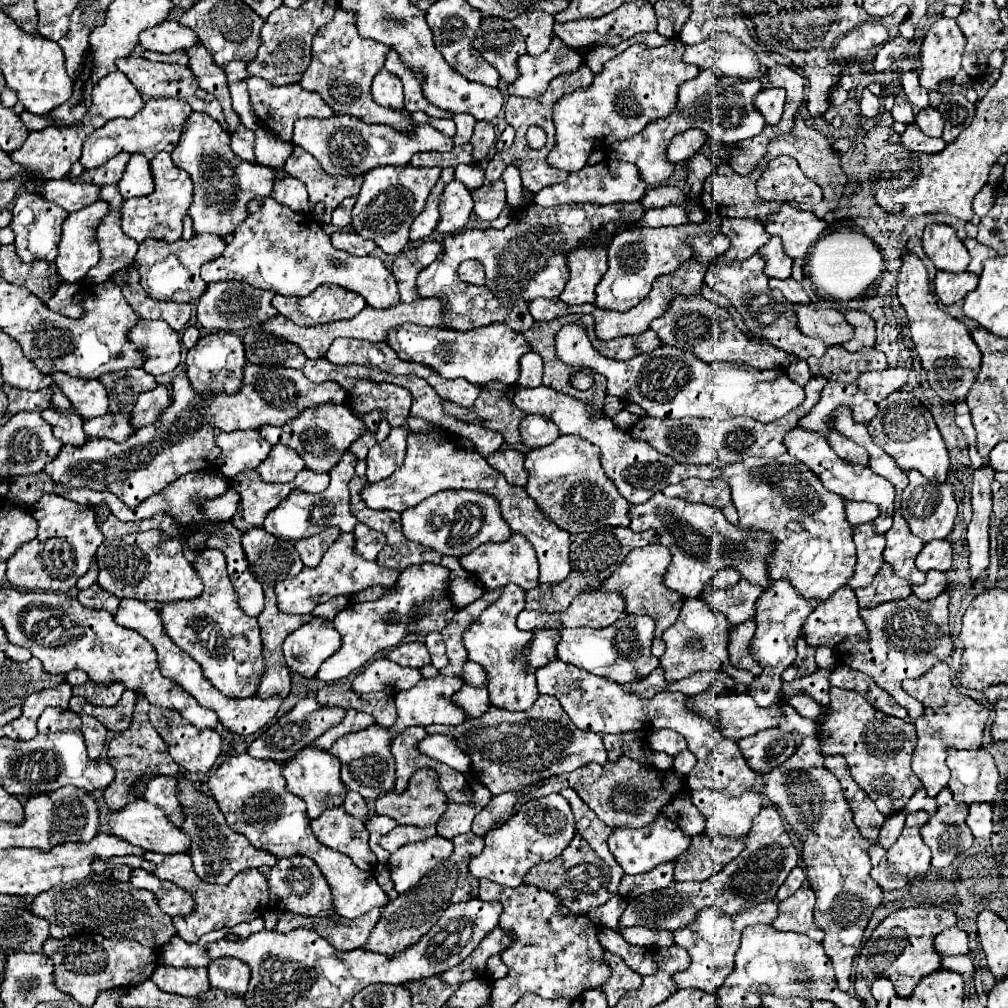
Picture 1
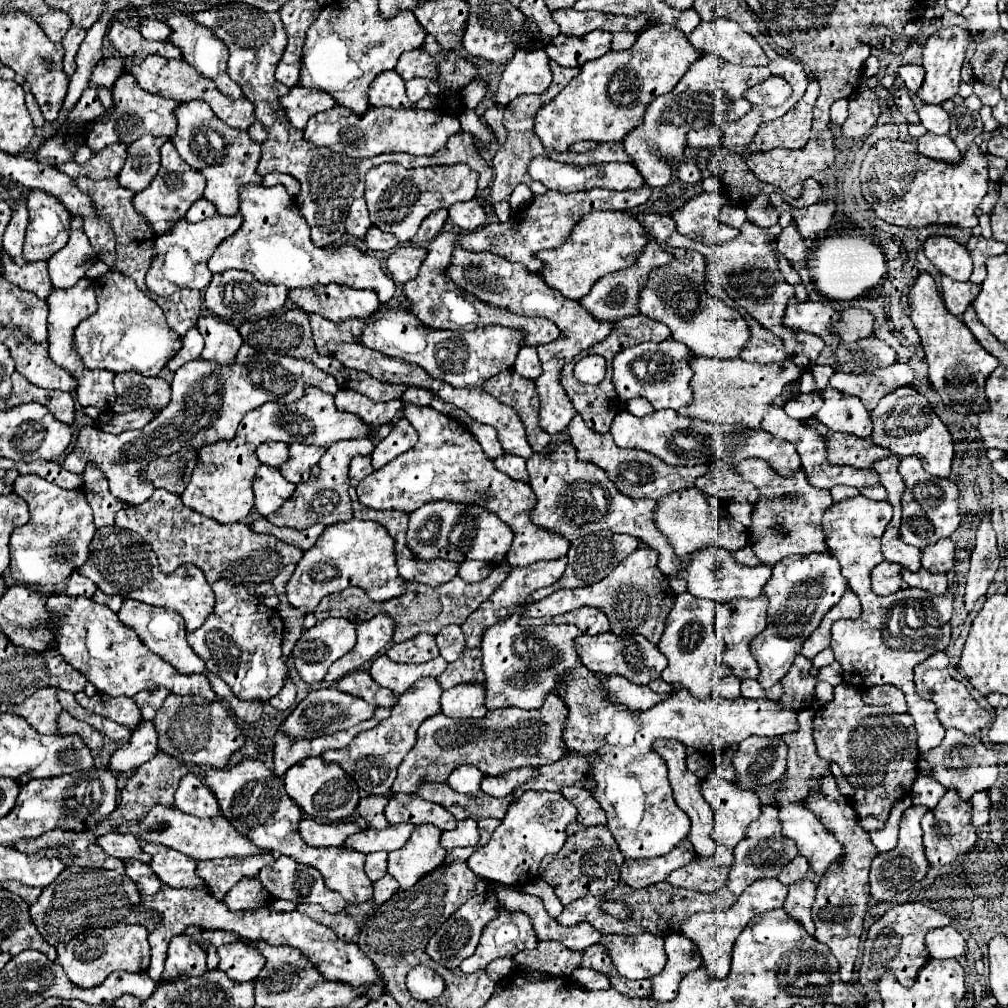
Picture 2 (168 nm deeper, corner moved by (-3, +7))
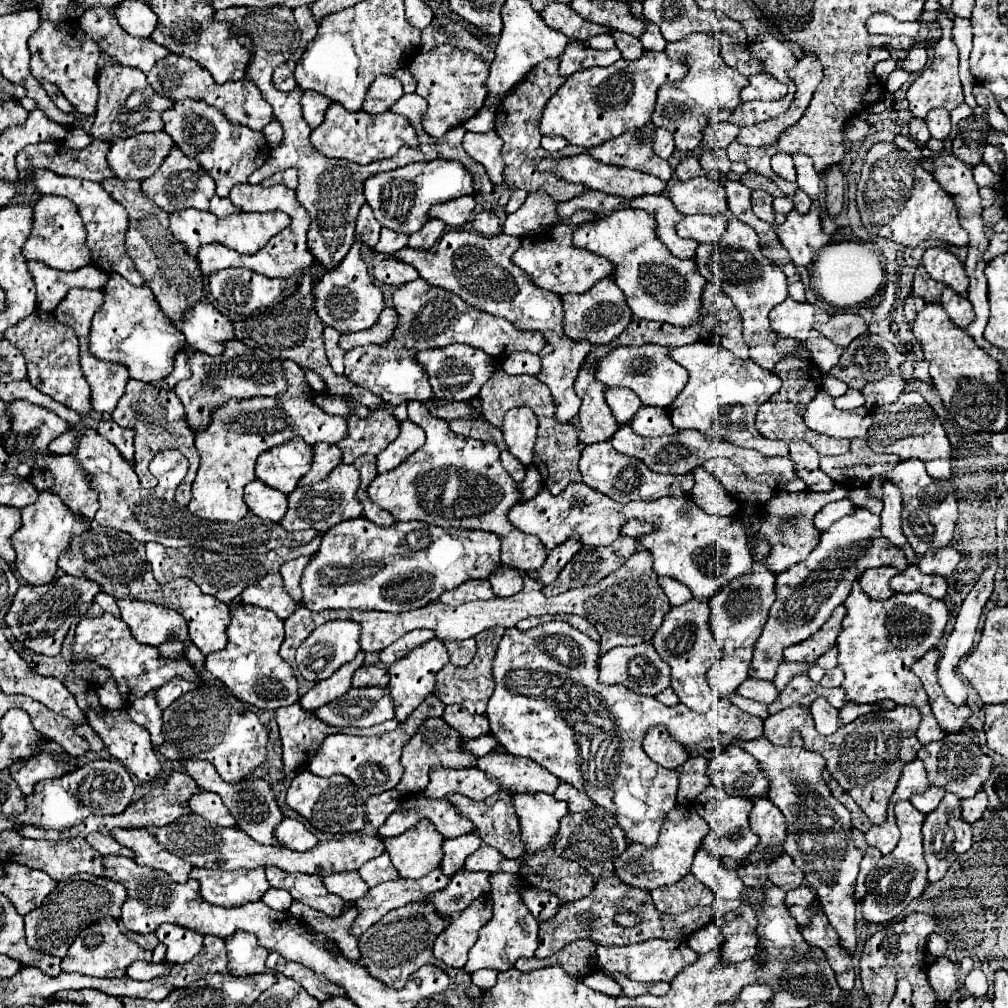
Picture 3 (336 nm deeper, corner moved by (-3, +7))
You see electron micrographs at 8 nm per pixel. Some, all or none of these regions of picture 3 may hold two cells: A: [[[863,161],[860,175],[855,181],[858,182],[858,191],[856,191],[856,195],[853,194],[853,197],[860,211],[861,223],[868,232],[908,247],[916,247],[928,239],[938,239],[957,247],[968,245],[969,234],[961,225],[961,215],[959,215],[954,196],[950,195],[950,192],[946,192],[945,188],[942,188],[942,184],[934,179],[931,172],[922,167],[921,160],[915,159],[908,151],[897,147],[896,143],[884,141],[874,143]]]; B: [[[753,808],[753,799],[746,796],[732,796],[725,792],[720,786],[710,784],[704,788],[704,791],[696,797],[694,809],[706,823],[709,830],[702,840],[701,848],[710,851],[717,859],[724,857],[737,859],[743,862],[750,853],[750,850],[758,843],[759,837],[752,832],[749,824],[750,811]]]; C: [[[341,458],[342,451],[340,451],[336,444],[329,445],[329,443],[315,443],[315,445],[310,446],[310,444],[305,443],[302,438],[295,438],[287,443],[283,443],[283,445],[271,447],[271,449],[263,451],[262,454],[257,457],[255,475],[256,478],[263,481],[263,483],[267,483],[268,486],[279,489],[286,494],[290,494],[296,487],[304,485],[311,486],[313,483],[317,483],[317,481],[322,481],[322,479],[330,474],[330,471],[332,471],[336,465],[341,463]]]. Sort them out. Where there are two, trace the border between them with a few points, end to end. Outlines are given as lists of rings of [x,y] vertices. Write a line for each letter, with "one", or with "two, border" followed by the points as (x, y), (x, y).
A: one
B: one
C: two, border (311, 446), (312, 460), (309, 469), (297, 482), (299, 485)

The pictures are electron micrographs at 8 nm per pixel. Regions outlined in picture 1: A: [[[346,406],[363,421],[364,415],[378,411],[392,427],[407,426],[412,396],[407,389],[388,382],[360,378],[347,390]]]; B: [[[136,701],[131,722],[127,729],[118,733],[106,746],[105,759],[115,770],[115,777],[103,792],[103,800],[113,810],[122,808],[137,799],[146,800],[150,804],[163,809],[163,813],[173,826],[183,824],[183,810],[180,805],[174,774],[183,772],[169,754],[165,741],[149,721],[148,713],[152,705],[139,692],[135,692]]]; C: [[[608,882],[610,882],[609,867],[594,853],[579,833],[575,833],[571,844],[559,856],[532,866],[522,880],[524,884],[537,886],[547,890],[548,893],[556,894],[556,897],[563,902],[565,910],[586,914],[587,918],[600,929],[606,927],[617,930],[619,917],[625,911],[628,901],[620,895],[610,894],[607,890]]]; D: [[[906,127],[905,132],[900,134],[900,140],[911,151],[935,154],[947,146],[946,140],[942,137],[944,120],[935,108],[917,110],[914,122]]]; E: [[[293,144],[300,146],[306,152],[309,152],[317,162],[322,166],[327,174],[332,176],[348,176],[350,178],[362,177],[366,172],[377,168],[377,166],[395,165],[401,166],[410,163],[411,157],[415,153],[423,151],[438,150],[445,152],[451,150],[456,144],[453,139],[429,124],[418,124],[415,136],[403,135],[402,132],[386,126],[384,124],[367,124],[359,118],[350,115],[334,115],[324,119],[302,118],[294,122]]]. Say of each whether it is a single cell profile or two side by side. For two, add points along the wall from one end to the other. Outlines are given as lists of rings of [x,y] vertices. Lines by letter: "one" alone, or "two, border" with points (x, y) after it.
A: one
B: two, border (172, 776), (165, 774), (155, 775), (145, 785), (145, 789), (141, 794), (142, 798)
C: two, border (612, 895), (605, 903), (586, 914)
D: two, border (915, 121), (915, 124), (928, 135), (941, 137)
E: one

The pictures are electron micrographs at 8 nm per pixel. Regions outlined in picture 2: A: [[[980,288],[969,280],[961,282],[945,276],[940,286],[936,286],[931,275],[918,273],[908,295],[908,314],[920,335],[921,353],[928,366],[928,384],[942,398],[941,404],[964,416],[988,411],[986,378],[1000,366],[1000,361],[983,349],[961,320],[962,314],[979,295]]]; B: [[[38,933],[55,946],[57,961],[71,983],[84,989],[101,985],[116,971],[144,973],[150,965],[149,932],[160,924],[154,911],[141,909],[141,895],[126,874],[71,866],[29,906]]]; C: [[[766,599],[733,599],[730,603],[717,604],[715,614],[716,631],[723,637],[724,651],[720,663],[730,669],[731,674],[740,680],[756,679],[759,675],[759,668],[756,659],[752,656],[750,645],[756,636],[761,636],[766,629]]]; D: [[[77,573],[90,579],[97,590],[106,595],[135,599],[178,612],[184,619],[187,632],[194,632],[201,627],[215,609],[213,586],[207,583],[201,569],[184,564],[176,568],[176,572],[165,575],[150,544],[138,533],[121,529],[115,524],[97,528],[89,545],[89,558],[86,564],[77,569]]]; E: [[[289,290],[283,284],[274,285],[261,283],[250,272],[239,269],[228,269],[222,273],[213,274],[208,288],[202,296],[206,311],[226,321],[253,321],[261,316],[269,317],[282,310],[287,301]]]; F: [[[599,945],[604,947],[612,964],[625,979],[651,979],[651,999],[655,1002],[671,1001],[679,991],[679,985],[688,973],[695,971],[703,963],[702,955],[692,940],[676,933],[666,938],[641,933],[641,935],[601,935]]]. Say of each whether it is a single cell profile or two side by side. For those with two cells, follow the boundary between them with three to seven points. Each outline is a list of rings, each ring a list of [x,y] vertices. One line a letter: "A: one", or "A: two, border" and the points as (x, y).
A: two, border (940, 286), (940, 296), (945, 308), (960, 318)
B: two, border (149, 931), (140, 924), (119, 922), (85, 928), (55, 946)
C: one
D: one
E: one
F: two, border (664, 938), (666, 962), (662, 970), (650, 978)

